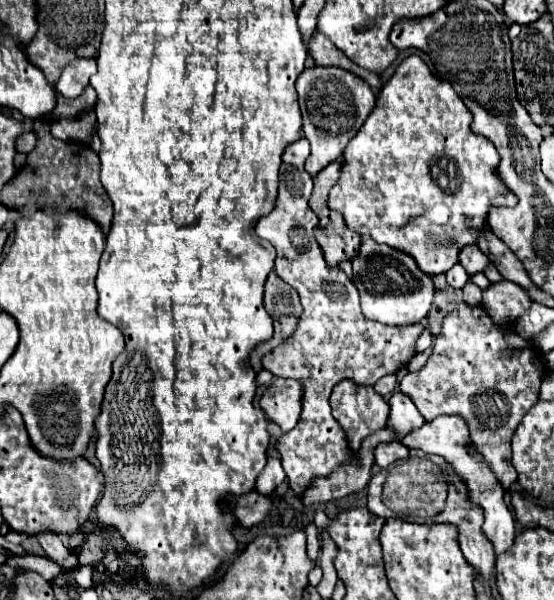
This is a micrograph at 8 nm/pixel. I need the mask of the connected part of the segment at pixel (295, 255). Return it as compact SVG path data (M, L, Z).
M305 136L285 148L275 208L263 216L255 228L257 236L271 242L277 250L275 272L299 292L303 304L297 332L263 358L263 366L271 370L273 376L297 378L305 386L301 420L277 442L287 480L297 498L301 498L315 480L329 478L339 466L359 464L345 430L341 430L341 424L331 414L329 394L333 386L343 378L351 378L357 384L375 384L379 378L399 372L417 354L415 344L423 332L421 324L397 328L367 320L361 314L359 292L353 282L341 268L329 268L325 264L323 252L313 238L317 216L307 204L313 190L313 180L303 168L307 156L309 142Z

